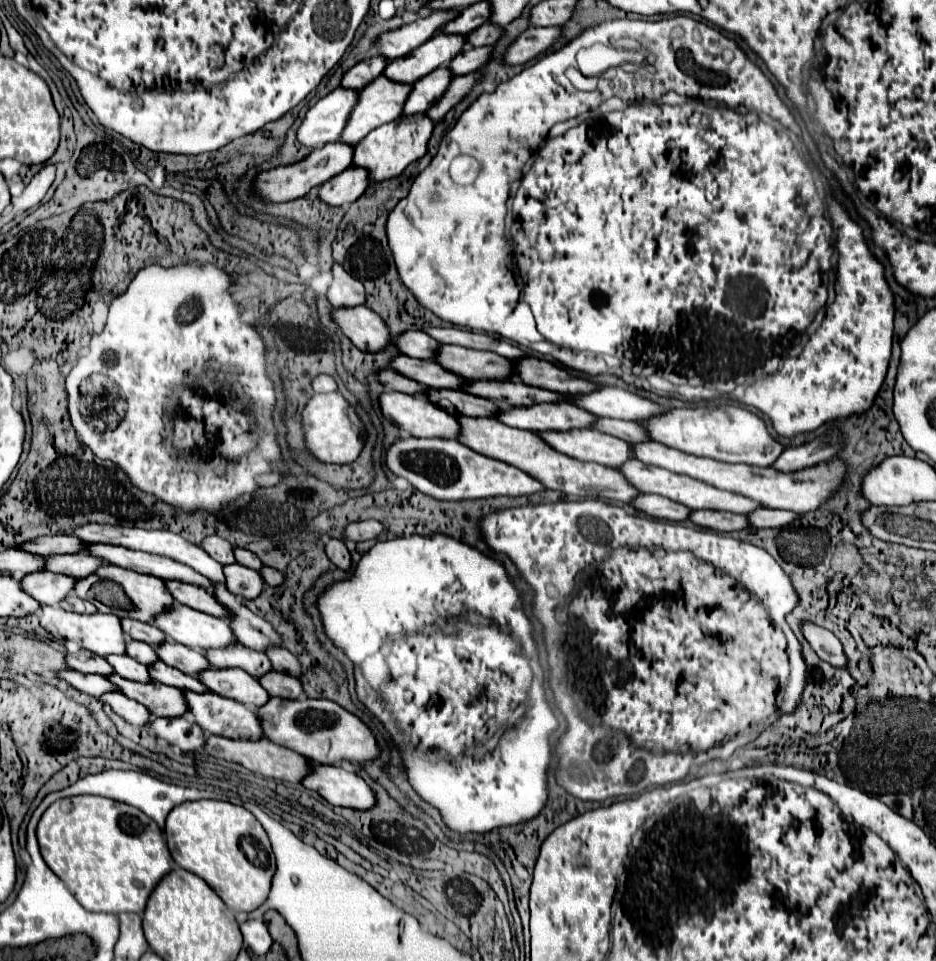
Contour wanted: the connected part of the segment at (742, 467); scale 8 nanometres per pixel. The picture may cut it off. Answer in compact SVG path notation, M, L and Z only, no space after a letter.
M635 442L631 444L631 454L635 460L641 460L643 464L653 464L669 472L693 476L695 480L713 484L715 488L749 496L751 500L757 500L765 508L791 510L797 514L817 510L817 506L823 504L841 486L843 476L845 476L845 466L839 460L821 462L817 466L811 466L793 474L781 474L781 472L773 472L773 468L757 468L757 466L747 466L747 464L727 464L727 462L717 462L711 458L697 458L697 456L685 454L675 448L667 448L657 442Z

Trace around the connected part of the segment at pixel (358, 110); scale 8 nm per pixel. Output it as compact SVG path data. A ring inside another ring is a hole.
M377 76L377 80L373 80L359 92L357 104L349 114L339 142L355 146L357 140L365 138L373 128L399 118L409 90L411 84L397 84L387 80L385 76Z

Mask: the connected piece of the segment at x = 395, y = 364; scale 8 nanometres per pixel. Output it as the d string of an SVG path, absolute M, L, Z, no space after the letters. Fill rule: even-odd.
M395 356L389 362L389 368L393 368L395 372L427 386L427 388L451 388L451 390L459 390L463 380L457 378L453 372L443 370L435 360L417 360L417 358L409 358L409 356Z

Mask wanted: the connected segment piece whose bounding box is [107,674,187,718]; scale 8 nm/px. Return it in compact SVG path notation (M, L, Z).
M113 674L107 676L107 680L113 680L117 688L127 696L137 702L141 702L153 716L183 716L187 712L187 704L183 698L183 692L173 686L149 682L149 684L137 684L129 680L121 680L121 676Z

